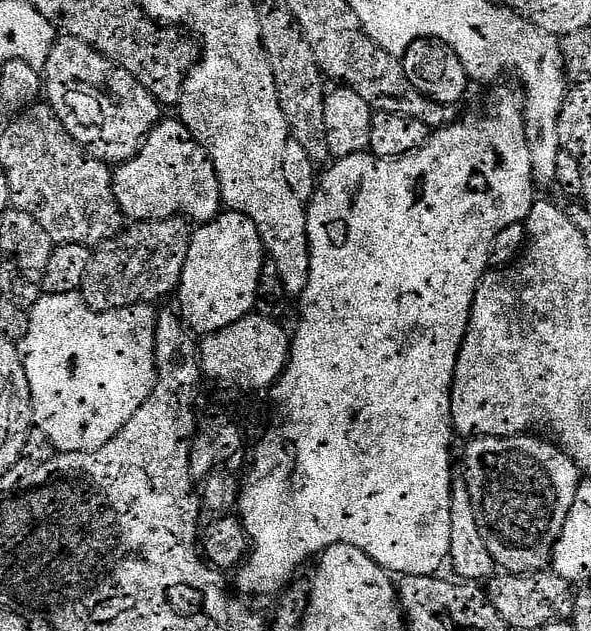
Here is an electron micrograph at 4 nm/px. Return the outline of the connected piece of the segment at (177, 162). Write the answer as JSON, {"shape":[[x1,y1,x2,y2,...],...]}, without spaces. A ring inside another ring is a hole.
{"shape":[[163,119,146,137,141,151,132,159,123,161,113,170,114,194,118,205,122,209,123,218,131,222,163,221,169,217,184,217,191,223,205,223,214,220,223,212,220,179,214,170,214,164,206,148,199,141,195,141,188,128,181,119]]}

